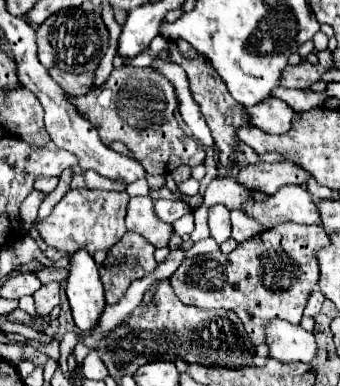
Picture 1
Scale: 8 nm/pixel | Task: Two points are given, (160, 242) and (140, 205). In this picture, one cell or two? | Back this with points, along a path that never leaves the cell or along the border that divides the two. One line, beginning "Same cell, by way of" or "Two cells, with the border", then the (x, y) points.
Same cell, by way of (149, 225)

